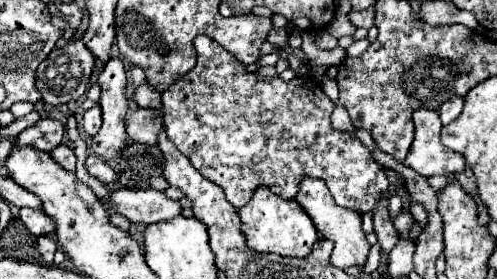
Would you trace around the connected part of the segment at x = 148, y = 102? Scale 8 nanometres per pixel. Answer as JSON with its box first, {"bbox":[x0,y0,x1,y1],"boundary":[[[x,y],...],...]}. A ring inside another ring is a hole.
{"bbox":[133,82,163,120],"boundary":[[[143,82],[141,86],[135,88],[133,100],[137,102],[139,108],[151,108],[157,112],[157,116],[163,120],[163,106],[161,106],[161,92],[155,90],[149,82]]]}

